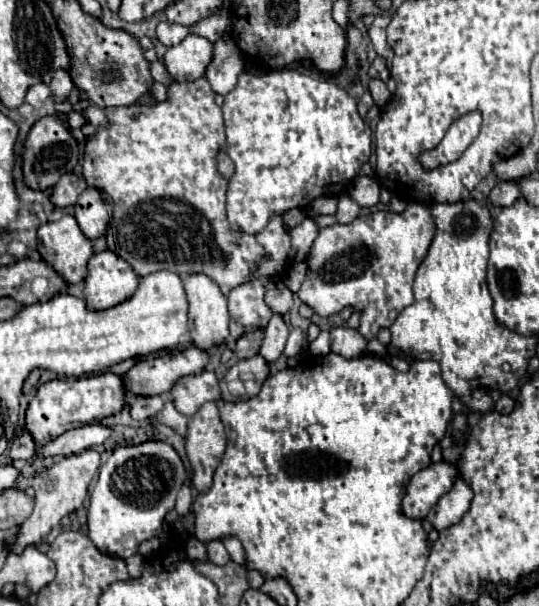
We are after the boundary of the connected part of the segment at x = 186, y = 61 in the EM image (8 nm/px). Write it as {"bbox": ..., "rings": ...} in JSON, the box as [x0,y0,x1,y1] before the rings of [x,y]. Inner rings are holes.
{"bbox":[164,33,214,83],"rings":[[[188,33],[188,37],[182,43],[168,49],[164,63],[170,75],[178,83],[182,83],[204,77],[212,57],[214,57],[214,43],[208,41],[206,37]]]}

